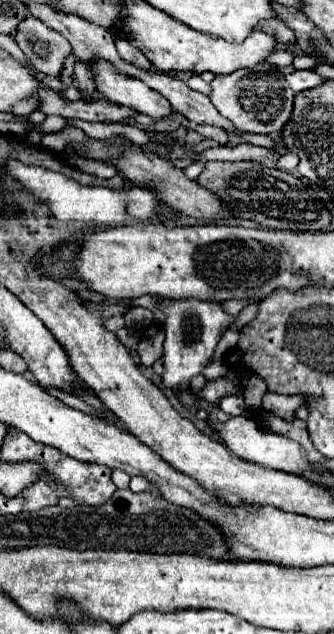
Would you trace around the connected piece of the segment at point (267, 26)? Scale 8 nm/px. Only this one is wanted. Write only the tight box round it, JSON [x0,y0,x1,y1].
[258,18,294,42]

